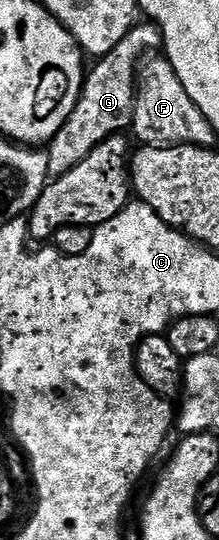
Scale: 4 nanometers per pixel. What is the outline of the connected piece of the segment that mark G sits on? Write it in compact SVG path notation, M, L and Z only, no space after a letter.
M142 20L131 28L128 36L120 40L120 44L116 44L116 48L112 48L112 52L101 55L95 61L98 63L91 70L89 67L82 83L82 91L76 100L76 108L72 108L72 116L68 116L66 123L58 129L56 136L48 143L46 154L51 175L57 176L76 168L76 164L80 164L80 160L84 160L84 156L88 156L88 152L92 152L92 148L99 146L103 140L121 135L131 129L134 120L134 91L138 85L140 63L151 52L161 50L162 34L158 31L158 27L149 20Z

